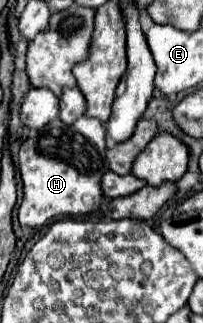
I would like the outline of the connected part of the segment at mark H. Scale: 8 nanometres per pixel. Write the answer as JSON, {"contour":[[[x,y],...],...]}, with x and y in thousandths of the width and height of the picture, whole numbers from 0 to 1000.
{"contour":[[[409,356],[360,387],[320,387],[300,368],[251,375],[222,387],[182,424],[153,424],[103,443],[94,461],[94,529],[113,554],[113,622],[94,635],[94,690],[103,703],[192,709],[232,684],[271,672],[340,672],[340,666],[438,666],[468,641],[507,622],[498,598],[498,548],[537,523],[517,486],[517,399],[507,381]]]}

